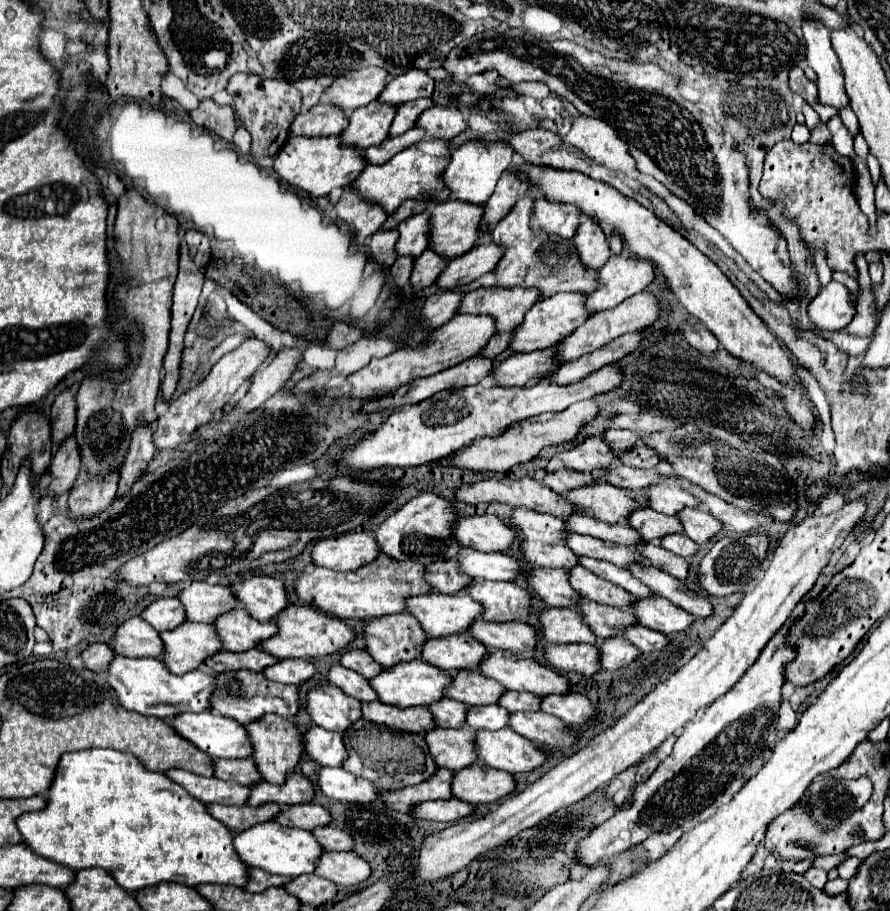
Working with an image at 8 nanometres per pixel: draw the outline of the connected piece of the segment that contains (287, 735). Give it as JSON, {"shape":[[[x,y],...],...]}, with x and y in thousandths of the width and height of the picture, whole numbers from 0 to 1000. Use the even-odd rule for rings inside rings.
{"shape":[[[306,784],[306,786],[297,786],[297,788],[288,790],[285,795],[279,795],[276,801],[285,817],[283,834],[288,836],[294,854],[306,861],[319,861],[319,852],[335,841],[337,830],[342,825],[342,814],[339,814],[342,808],[337,806],[335,797],[330,793],[326,793],[324,788]]]}

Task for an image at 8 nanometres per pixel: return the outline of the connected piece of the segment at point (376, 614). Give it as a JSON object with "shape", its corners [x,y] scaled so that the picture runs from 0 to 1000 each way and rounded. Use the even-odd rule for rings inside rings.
{"shape":[[[427,608],[418,619],[398,628],[373,628],[369,623],[351,623],[333,637],[333,652],[344,663],[357,670],[384,678],[384,681],[418,681],[436,674],[456,672],[458,654],[485,652],[488,645],[476,634],[476,621],[463,615],[440,615]]]}

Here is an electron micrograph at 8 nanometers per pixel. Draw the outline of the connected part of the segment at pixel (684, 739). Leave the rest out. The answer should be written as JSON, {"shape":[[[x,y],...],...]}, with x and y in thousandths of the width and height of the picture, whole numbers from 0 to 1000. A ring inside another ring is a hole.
{"shape":[[[901,674],[883,681],[881,689],[865,700],[852,724],[822,757],[802,768],[784,793],[773,793],[766,799],[755,828],[737,843],[730,856],[715,863],[708,887],[692,889],[688,898],[672,907],[652,926],[652,946],[670,948],[676,942],[683,944],[715,926],[721,926],[735,913],[753,913],[766,907],[771,900],[796,887],[798,876],[802,880],[825,856],[834,854],[836,845],[856,828],[858,810],[872,801],[879,751],[883,749],[881,735],[894,722],[894,709],[885,705],[885,698],[890,685],[894,685],[899,676]]]}

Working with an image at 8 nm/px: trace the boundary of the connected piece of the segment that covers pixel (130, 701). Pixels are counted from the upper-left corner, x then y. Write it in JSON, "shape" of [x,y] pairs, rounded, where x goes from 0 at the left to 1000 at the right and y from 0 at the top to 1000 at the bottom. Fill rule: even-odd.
{"shape":[[[130,720],[121,733],[121,751],[130,757],[135,775],[151,779],[162,786],[196,790],[207,782],[231,782],[236,779],[236,766],[240,762],[243,742],[238,738],[220,735],[209,742],[191,740],[178,722],[142,722]]]}

